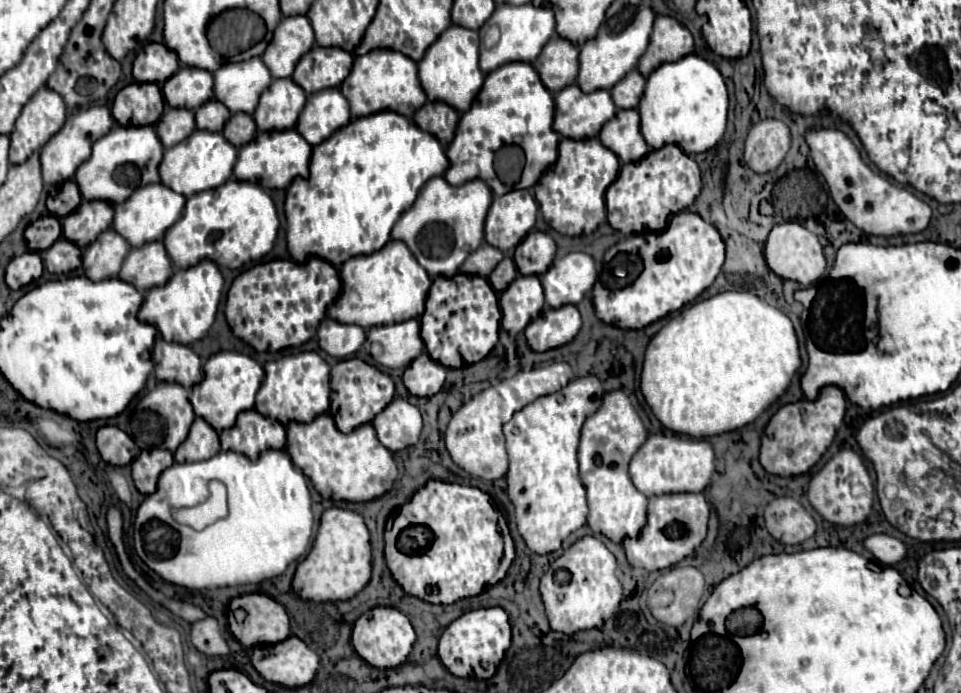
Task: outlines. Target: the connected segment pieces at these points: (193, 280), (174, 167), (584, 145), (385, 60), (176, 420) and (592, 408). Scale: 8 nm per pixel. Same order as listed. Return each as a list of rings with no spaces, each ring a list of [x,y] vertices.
[[[208,259],[188,269],[176,269],[164,285],[156,285],[146,293],[144,303],[138,311],[138,319],[156,327],[166,341],[190,345],[192,341],[202,339],[214,323],[222,285],[222,273],[218,271],[216,263],[210,263]]]
[[[196,129],[188,139],[164,151],[164,159],[160,163],[160,181],[162,185],[170,187],[172,191],[178,191],[184,197],[220,187],[230,179],[236,155],[238,155],[236,147],[230,145],[222,133]]]
[[[562,139],[556,163],[542,175],[534,187],[534,197],[538,199],[540,211],[546,223],[568,237],[594,233],[596,227],[606,219],[604,195],[608,185],[616,179],[620,169],[618,157],[602,147],[600,139]]]
[[[374,49],[356,57],[354,67],[340,89],[350,103],[352,117],[366,117],[378,111],[398,111],[400,115],[412,119],[414,111],[426,103],[426,93],[418,81],[416,63],[410,57],[390,49]]]
[[[158,383],[154,391],[150,391],[146,397],[140,399],[140,407],[152,409],[160,417],[164,417],[166,429],[160,447],[174,453],[176,447],[186,441],[194,421],[188,390],[178,383]]]
[[[596,375],[578,377],[570,381],[566,387],[562,387],[560,391],[538,397],[534,403],[520,409],[504,425],[506,451],[510,459],[510,469],[506,473],[508,497],[516,507],[518,531],[524,537],[526,545],[536,553],[556,551],[572,531],[576,531],[586,523],[588,505],[586,505],[586,489],[580,481],[580,471],[578,471],[578,441],[580,441],[580,429],[584,421],[590,415],[594,415],[602,405],[602,395],[604,389]]]

